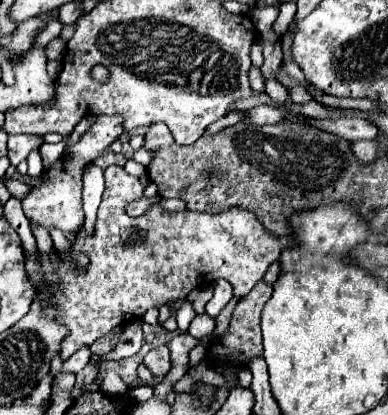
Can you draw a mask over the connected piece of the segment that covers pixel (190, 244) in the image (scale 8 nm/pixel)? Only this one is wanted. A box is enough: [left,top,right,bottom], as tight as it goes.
[27,166,295,360]

